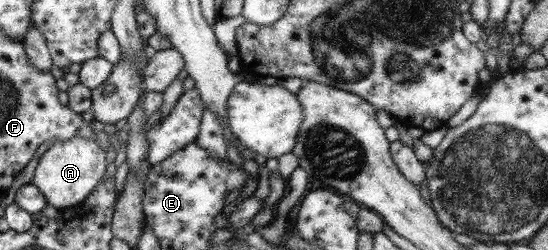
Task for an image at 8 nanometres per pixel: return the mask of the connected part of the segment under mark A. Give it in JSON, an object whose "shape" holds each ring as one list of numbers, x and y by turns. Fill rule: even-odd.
{"shape":[[73,136,63,142,53,141,42,150,29,183,37,187,47,200,47,205,52,205,58,212,89,196,105,173,105,152,91,139]]}

